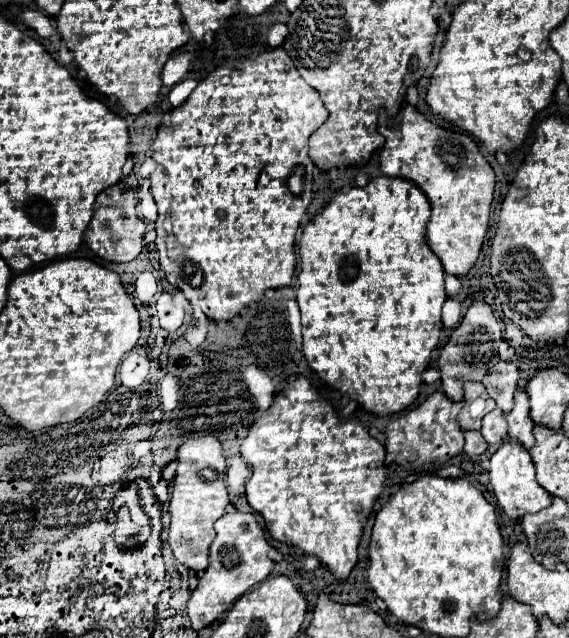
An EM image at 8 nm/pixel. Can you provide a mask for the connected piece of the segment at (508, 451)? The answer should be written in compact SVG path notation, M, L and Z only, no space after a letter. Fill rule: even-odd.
M508 438L496 448L496 452L492 452L488 472L490 472L490 484L492 484L492 490L498 498L498 504L510 518L518 520L524 514L538 512L550 504L550 494L536 482L532 458L530 458L528 450L518 440Z

